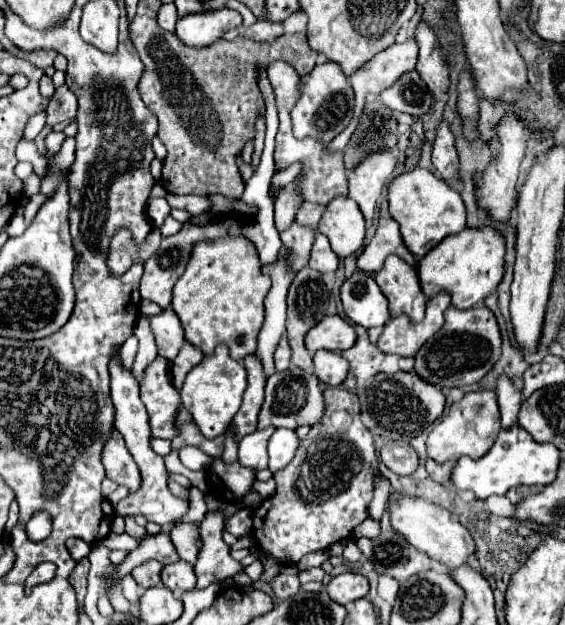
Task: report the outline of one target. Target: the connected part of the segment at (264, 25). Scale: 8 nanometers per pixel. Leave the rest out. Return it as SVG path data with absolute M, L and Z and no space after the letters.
M259 20L255 22L251 28L245 30L245 36L247 38L253 38L253 40L273 40L277 36L285 34L285 26L283 22L269 22L269 20Z

